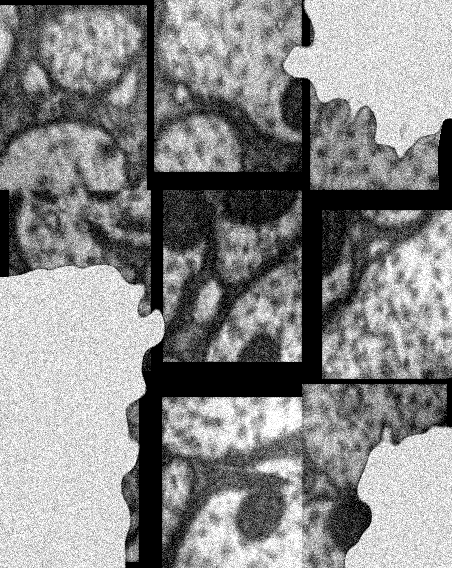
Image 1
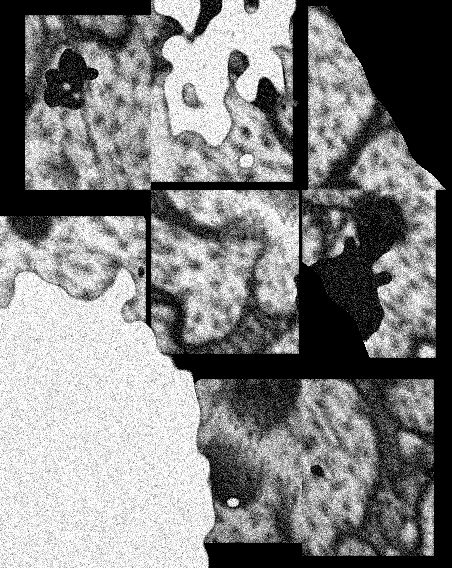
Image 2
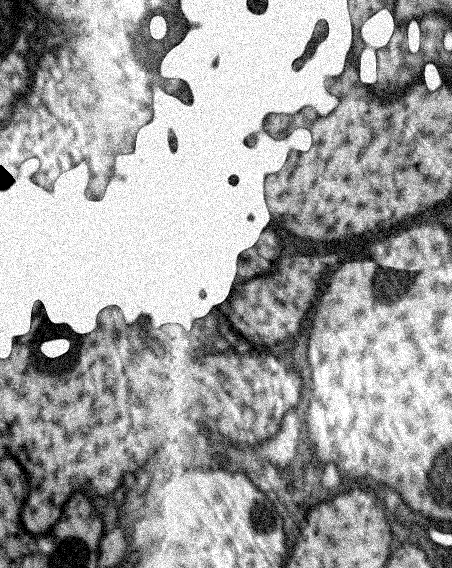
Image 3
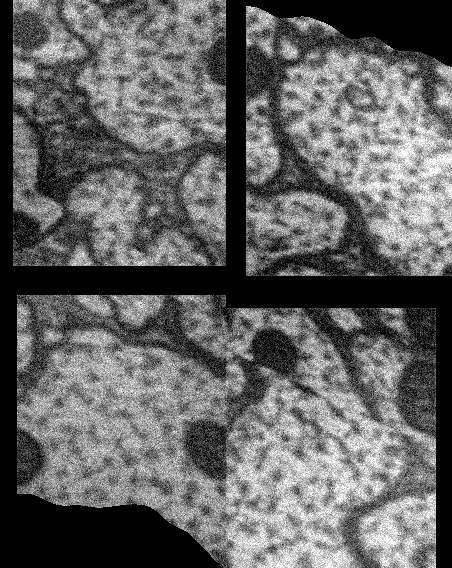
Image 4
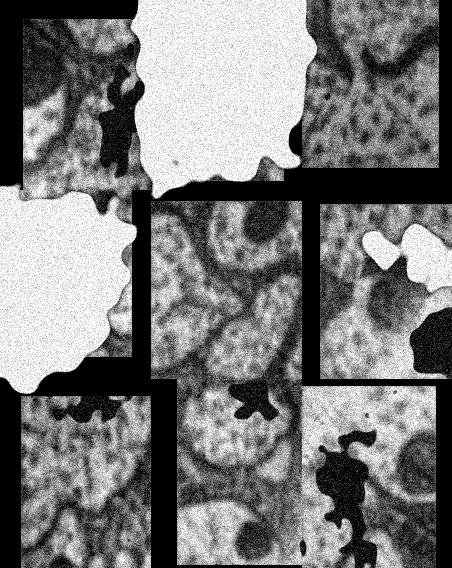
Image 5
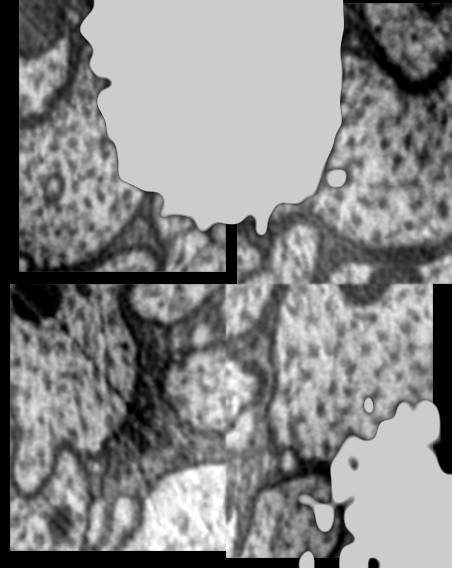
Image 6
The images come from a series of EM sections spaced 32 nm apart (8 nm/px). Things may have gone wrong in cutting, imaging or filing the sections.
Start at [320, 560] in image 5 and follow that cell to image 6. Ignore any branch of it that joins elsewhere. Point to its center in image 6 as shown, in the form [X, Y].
[294, 526]

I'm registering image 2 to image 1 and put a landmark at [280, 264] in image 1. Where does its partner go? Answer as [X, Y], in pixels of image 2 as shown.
[36, 101]

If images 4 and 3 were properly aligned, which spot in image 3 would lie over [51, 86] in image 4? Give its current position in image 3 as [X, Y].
[121, 510]

